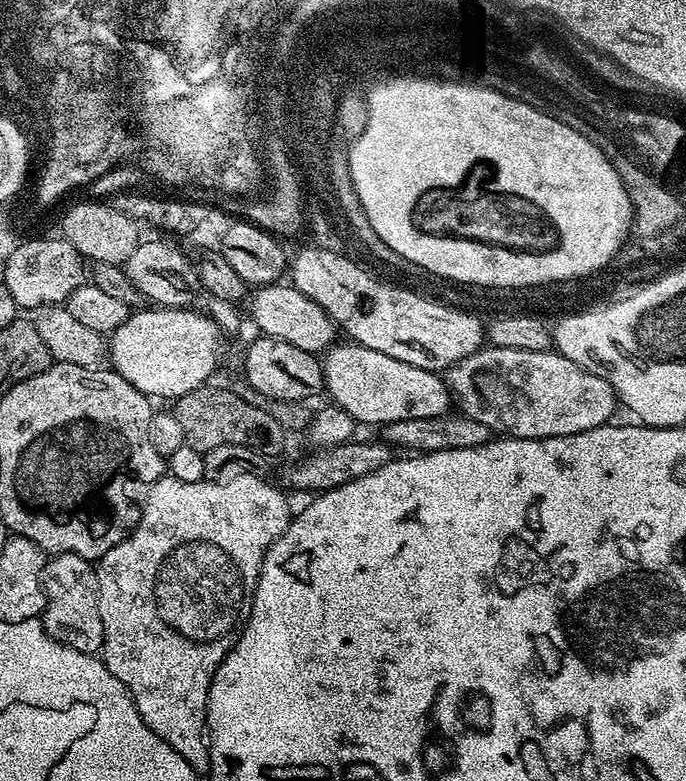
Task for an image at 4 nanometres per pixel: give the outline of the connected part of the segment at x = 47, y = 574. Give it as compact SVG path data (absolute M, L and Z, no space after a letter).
M78 554L52 556L44 565L44 629L74 650L99 653L104 647L104 627L98 614L99 593L93 561Z

